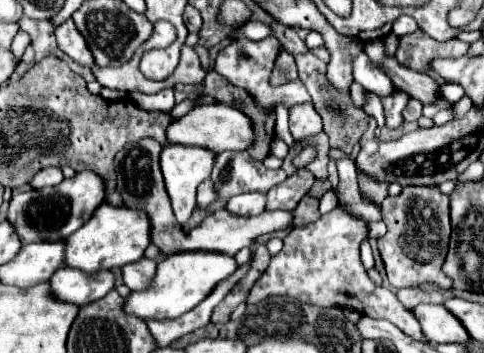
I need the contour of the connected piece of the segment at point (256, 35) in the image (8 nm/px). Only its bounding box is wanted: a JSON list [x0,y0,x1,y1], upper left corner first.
[229,21,271,41]

